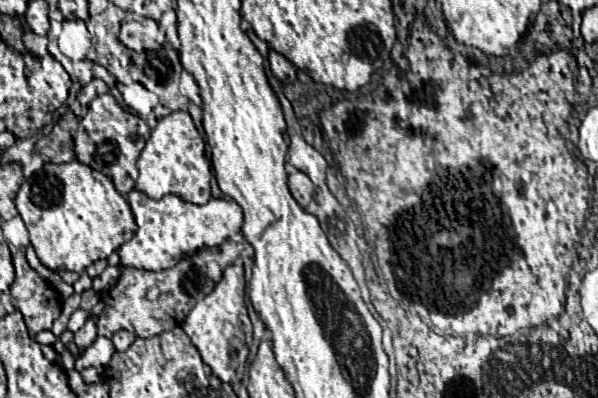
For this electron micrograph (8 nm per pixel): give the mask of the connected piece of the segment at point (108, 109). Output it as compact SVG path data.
M104 94L104 96L98 96L90 104L88 114L82 118L80 126L82 126L82 130L78 130L78 134L74 138L78 160L88 164L90 168L100 170L102 174L110 176L116 190L122 196L126 196L134 188L136 178L138 178L136 160L138 160L146 140L150 138L151 129L148 124L140 116L126 112L112 94Z

